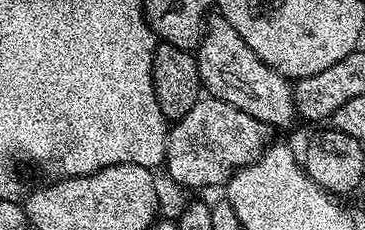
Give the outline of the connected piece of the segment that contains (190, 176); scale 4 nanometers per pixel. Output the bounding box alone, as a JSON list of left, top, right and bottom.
[163,98,271,188]

